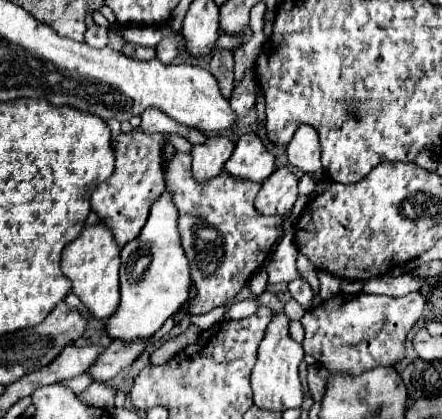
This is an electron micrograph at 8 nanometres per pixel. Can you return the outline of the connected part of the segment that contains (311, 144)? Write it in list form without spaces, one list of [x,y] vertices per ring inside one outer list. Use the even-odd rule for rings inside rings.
[[[303,126],[293,136],[291,144],[287,146],[289,162],[299,168],[303,174],[311,174],[315,184],[325,178],[325,170],[319,160],[319,146],[317,146],[317,132],[311,126]]]

